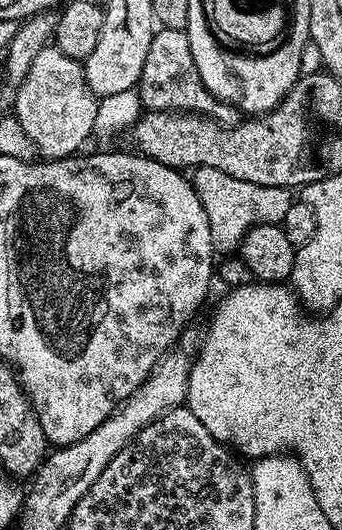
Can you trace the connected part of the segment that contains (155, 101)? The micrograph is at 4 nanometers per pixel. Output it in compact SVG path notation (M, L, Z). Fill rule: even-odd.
M160 27L153 34L150 53L146 53L146 65L142 65L138 90L141 104L149 111L187 111L212 117L222 107L220 100L202 85L202 77L190 53L190 41L187 34L178 29Z

